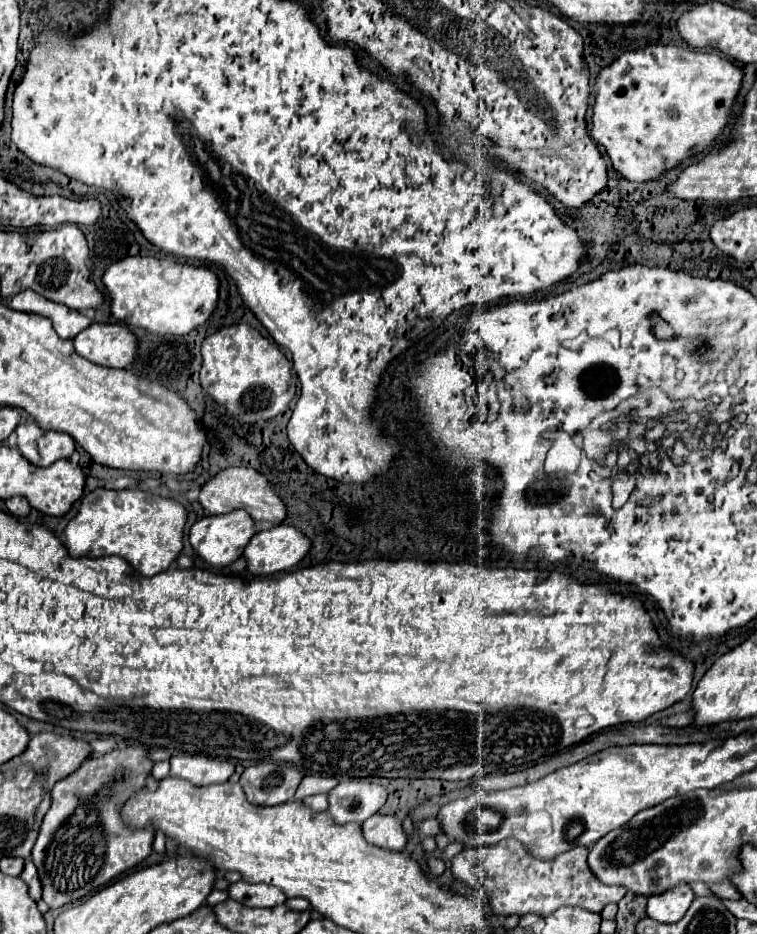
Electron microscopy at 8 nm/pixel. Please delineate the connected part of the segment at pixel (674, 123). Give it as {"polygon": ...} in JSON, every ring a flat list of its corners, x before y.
{"polygon":[[648,44,644,48,628,50,610,66,602,68,594,80,596,104,592,114,594,128,590,130,590,136,606,148,614,170,624,178,636,182,658,178,664,170,678,166,686,156,712,144,732,114,740,80,740,68,714,52,680,48,674,44]]}

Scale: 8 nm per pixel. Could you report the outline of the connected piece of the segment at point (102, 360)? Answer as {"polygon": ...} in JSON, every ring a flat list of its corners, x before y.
{"polygon":[[92,322,92,326,82,330,82,334,78,334,72,342,74,342,76,354,90,360,92,364,100,364,100,366,108,366,108,368,126,368,134,362,136,336,122,324]]}

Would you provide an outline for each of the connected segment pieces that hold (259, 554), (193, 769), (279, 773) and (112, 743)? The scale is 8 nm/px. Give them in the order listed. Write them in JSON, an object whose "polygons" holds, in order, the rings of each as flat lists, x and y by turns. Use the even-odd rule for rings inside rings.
{"polygons":[[[278,524,256,532,246,544,244,560,252,576,270,576,294,568,310,550,310,540,296,528]],[[172,756,170,776,184,778,196,786,220,784,234,774,234,764,226,760,210,760,202,756]],[[262,762,242,772,240,784,250,804,276,806,294,800,302,772,284,762]],[[113,737,97,738,90,742,93,752,98,755,104,755,116,748,116,741]]]}

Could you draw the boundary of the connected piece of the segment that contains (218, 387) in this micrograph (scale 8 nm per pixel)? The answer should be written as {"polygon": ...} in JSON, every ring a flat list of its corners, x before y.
{"polygon":[[248,324,224,326,210,334,202,342,202,358,202,390,222,404,238,422,254,424,258,420,274,418,286,410,294,396,294,388,288,388,292,380,292,362,278,350,276,344,260,336,260,332]]}

